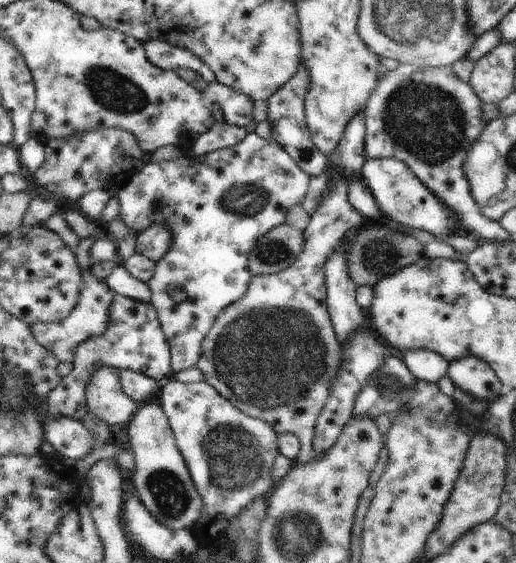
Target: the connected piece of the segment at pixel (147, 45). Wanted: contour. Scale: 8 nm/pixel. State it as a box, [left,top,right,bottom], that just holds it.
[143,36,217,84]

